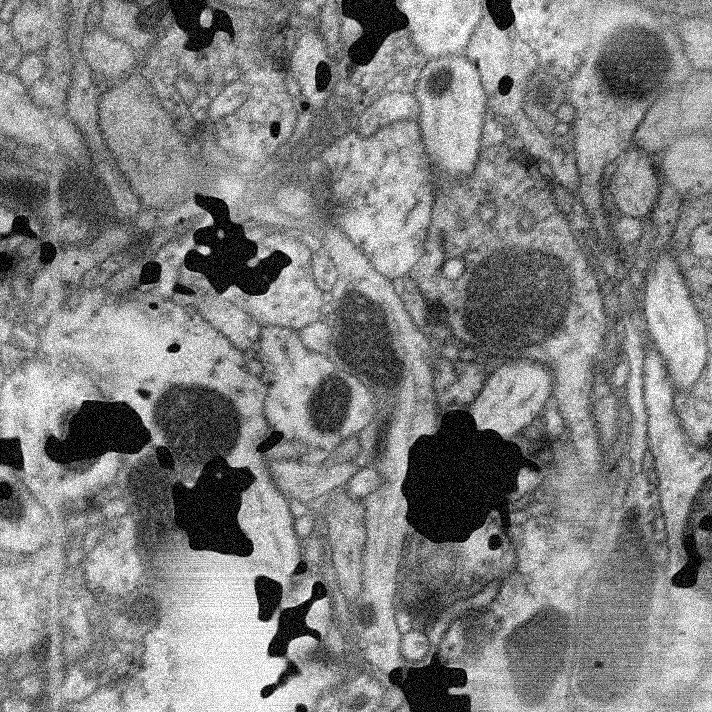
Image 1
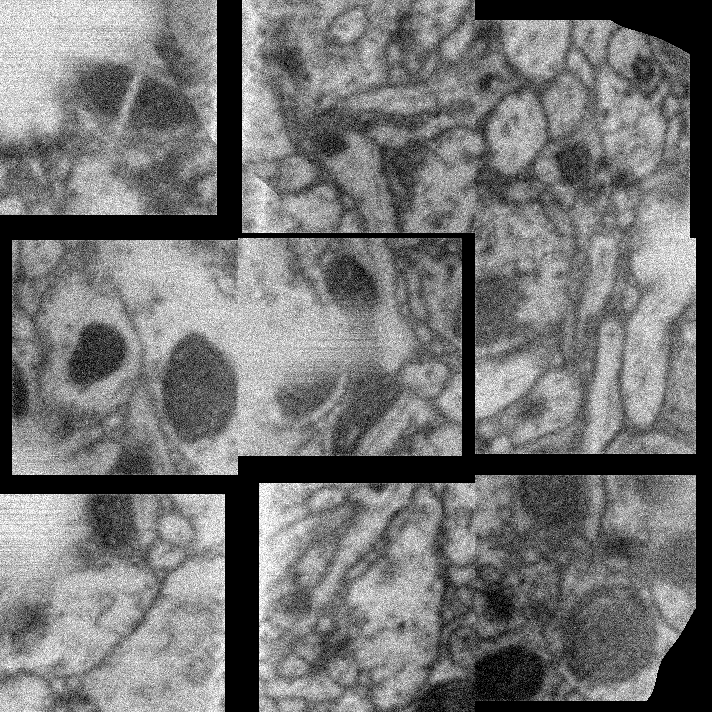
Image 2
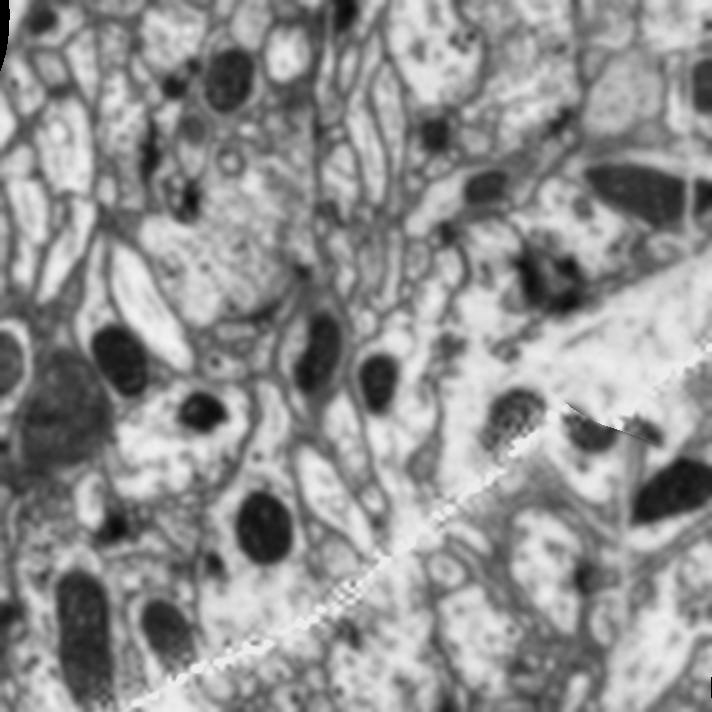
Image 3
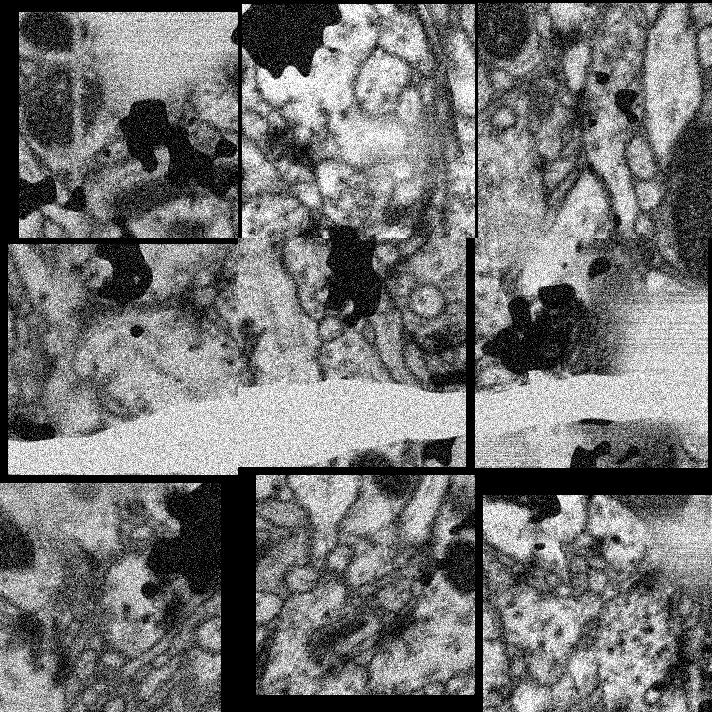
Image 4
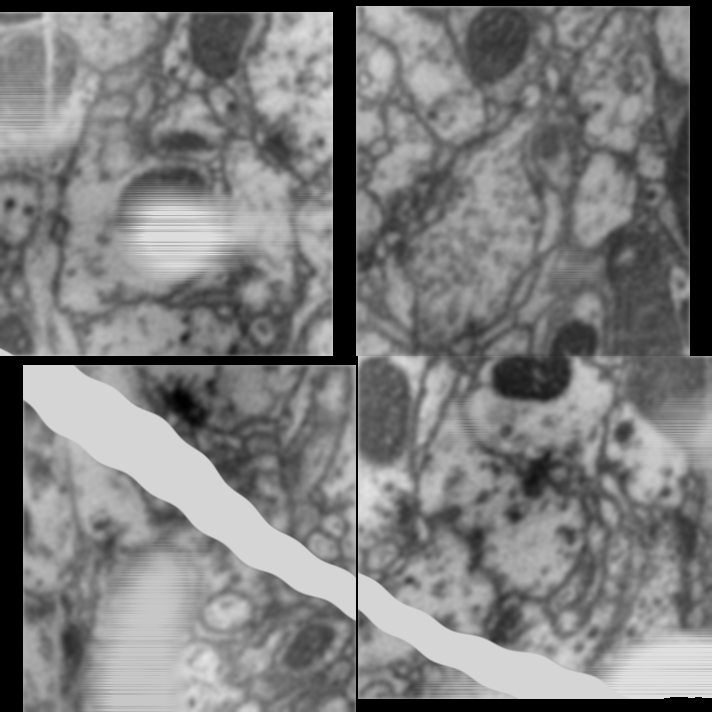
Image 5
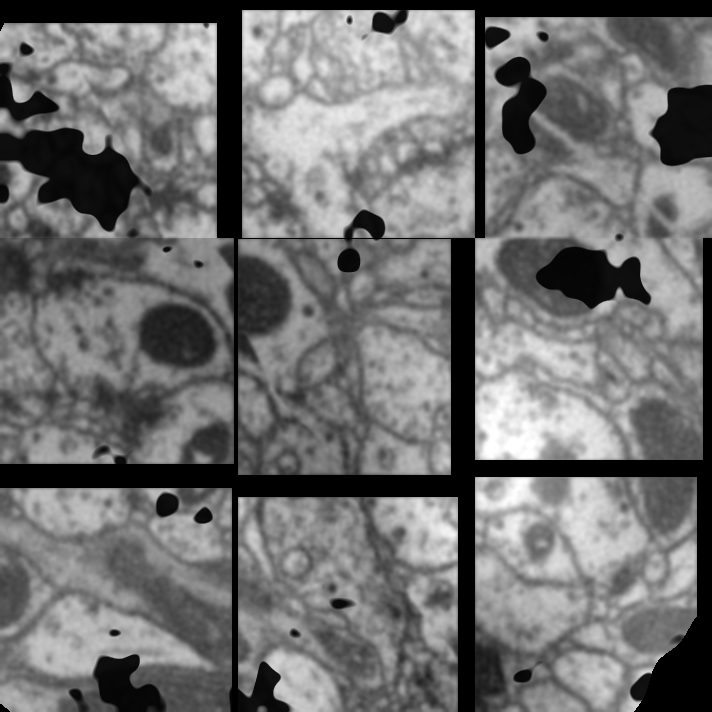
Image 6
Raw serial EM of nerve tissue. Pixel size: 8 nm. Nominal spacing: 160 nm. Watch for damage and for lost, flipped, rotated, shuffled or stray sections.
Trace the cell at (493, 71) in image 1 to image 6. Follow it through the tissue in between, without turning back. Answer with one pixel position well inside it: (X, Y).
(555, 708)

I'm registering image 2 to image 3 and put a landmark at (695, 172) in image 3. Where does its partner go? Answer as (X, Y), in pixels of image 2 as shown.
(133, 72)

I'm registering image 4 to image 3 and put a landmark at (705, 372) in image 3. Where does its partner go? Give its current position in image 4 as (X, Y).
(27, 373)

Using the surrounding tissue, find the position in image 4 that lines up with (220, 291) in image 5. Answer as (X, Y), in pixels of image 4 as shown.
(228, 319)

